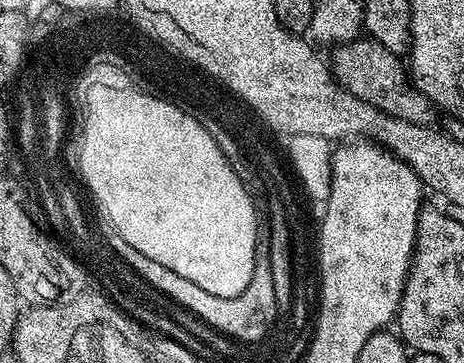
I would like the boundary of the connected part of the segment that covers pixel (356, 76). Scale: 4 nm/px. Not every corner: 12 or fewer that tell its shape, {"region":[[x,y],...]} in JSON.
{"region":[[381,42],[340,44],[331,75],[393,118],[434,125],[436,105]]}

